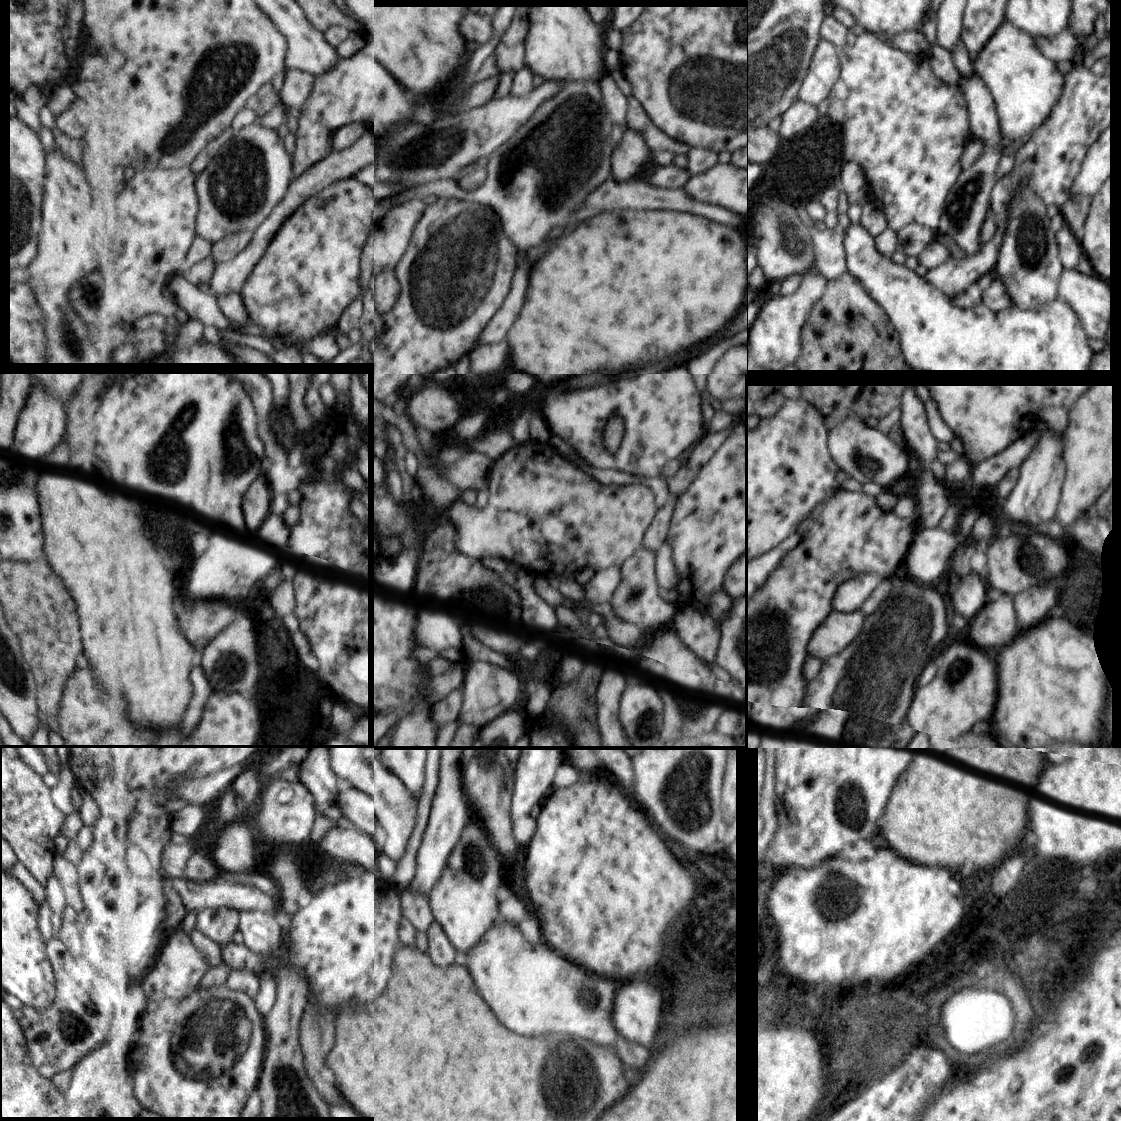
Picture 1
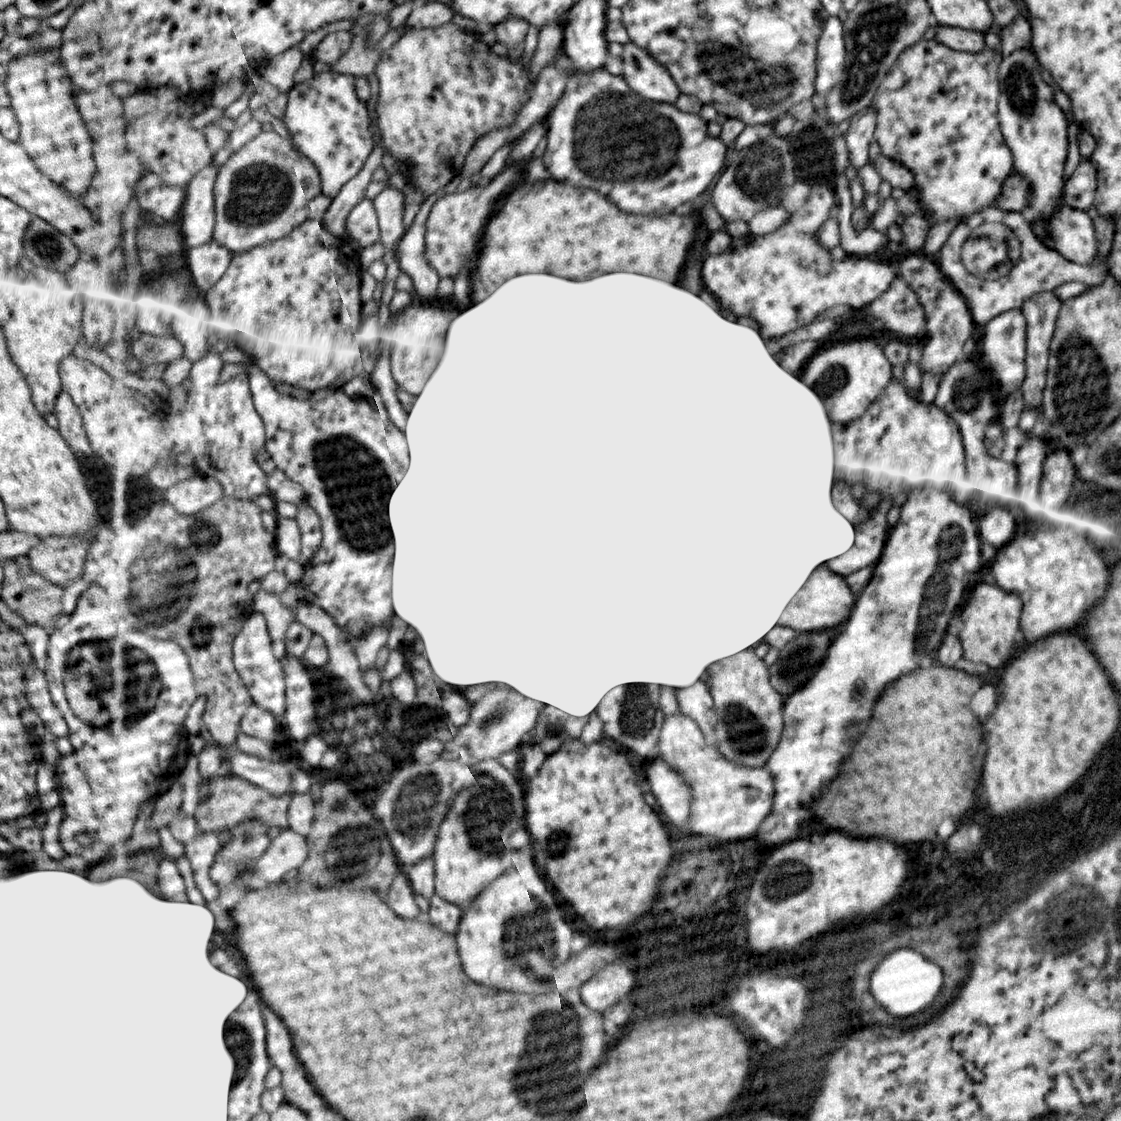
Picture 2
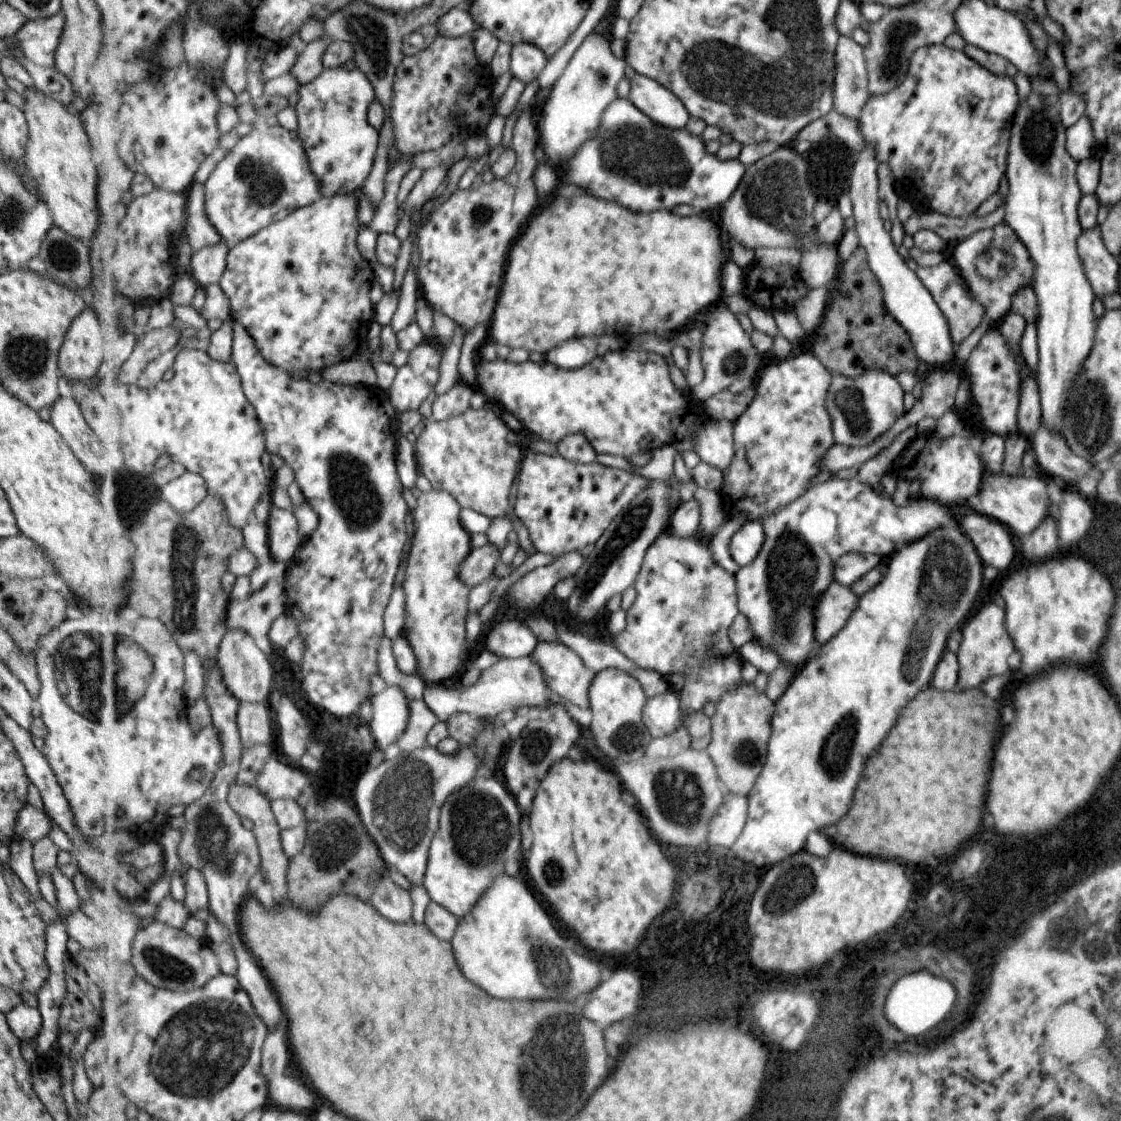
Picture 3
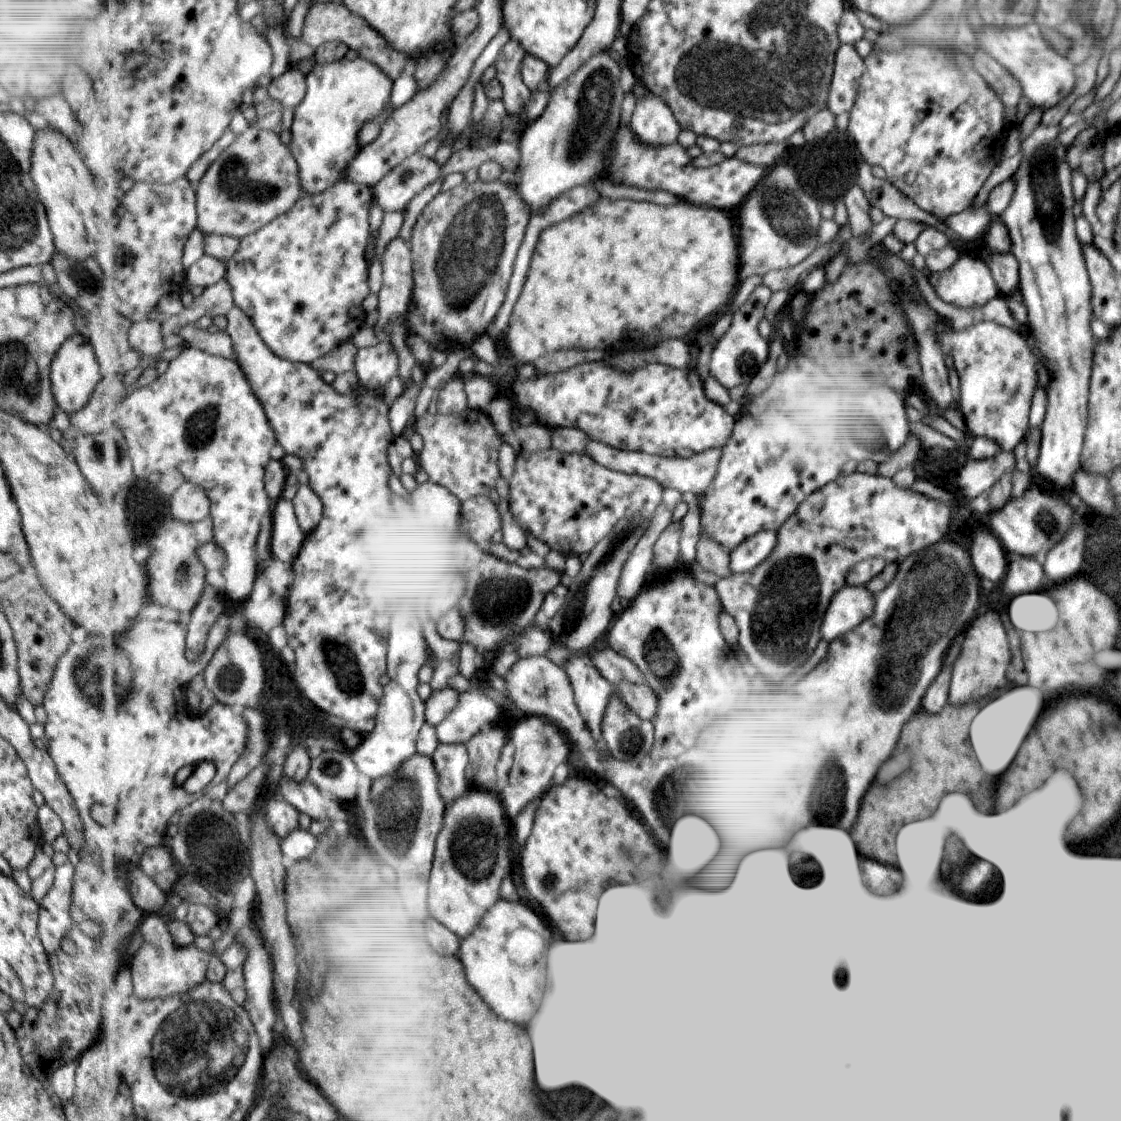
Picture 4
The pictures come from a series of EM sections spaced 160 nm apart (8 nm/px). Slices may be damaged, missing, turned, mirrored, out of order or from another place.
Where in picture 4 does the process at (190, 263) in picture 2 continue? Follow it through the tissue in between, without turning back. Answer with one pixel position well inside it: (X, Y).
(209, 271)

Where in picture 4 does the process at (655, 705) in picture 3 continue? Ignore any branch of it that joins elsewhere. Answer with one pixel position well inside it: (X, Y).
(642, 699)

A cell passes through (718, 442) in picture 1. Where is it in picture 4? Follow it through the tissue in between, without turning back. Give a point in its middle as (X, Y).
(695, 475)

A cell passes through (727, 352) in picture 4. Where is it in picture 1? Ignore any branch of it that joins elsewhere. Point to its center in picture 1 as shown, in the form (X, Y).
(732, 374)

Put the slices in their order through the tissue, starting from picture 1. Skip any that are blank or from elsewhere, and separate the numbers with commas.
1, 4, 3, 2

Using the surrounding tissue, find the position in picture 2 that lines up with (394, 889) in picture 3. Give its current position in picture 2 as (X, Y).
(404, 900)

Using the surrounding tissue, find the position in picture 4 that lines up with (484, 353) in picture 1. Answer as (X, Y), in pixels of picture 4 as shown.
(497, 338)

